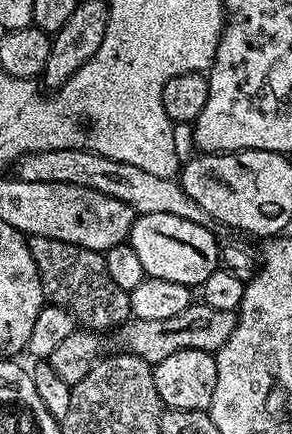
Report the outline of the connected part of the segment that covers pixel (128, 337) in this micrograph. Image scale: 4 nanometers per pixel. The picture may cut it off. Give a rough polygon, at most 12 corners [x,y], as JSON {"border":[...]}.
{"border":[[201,301],[171,319],[131,318],[125,352],[156,366],[176,351],[217,354],[236,311]]}

